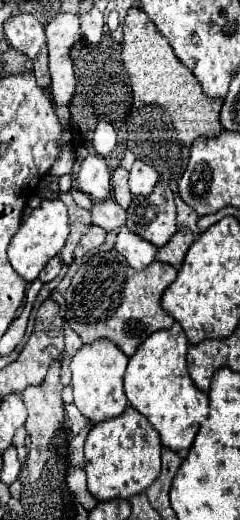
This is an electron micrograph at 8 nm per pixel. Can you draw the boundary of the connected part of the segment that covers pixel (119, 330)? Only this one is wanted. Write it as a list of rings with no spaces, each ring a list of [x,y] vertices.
[[[115,249],[91,255],[77,269],[67,289],[65,319],[83,343],[111,339],[127,357],[131,357],[145,337],[161,329],[171,329],[175,323],[175,319],[161,309],[161,295],[175,277],[177,269],[159,261],[153,261],[143,271],[135,271]]]

